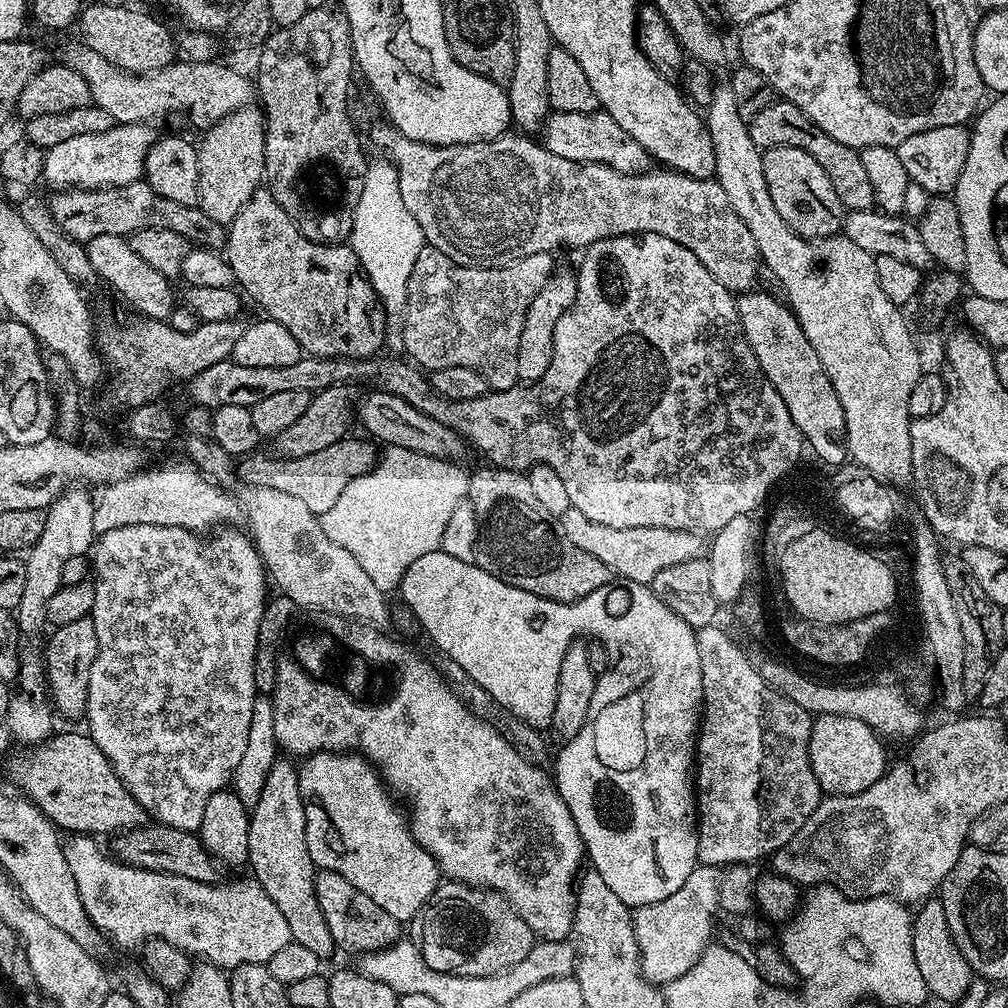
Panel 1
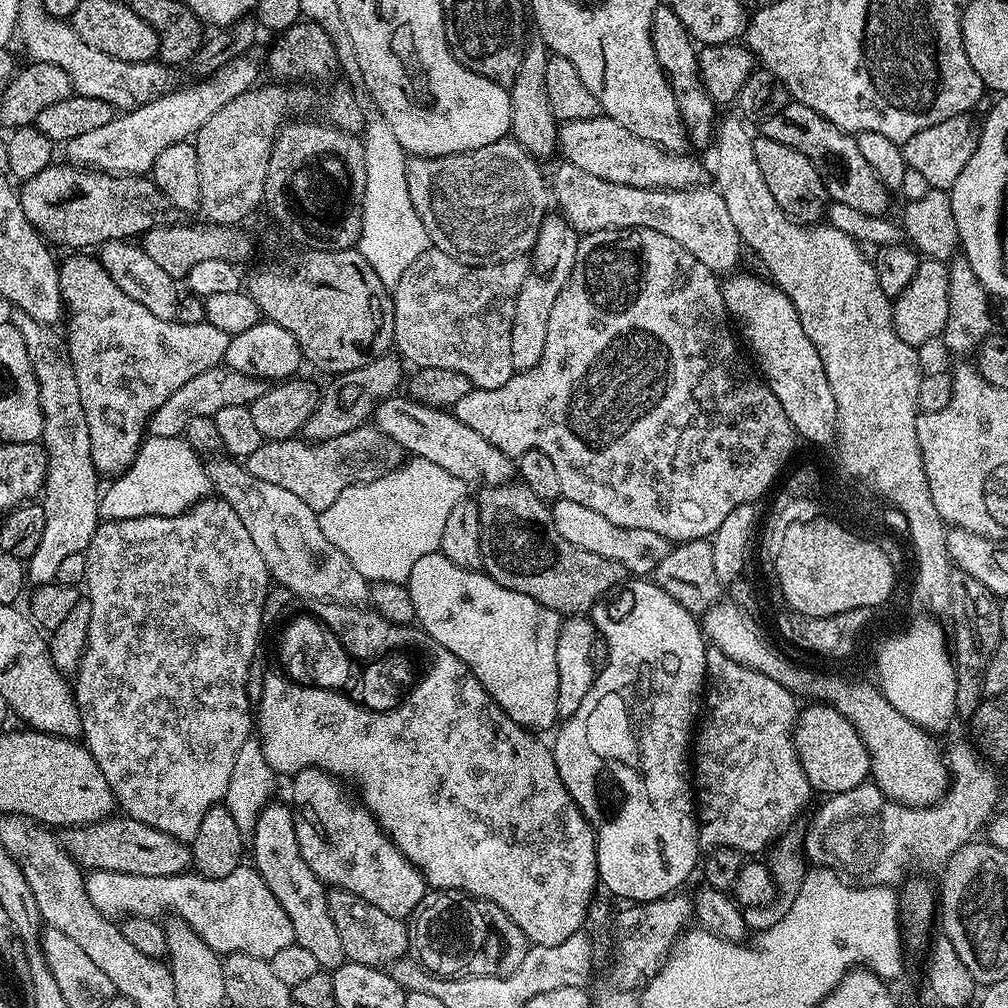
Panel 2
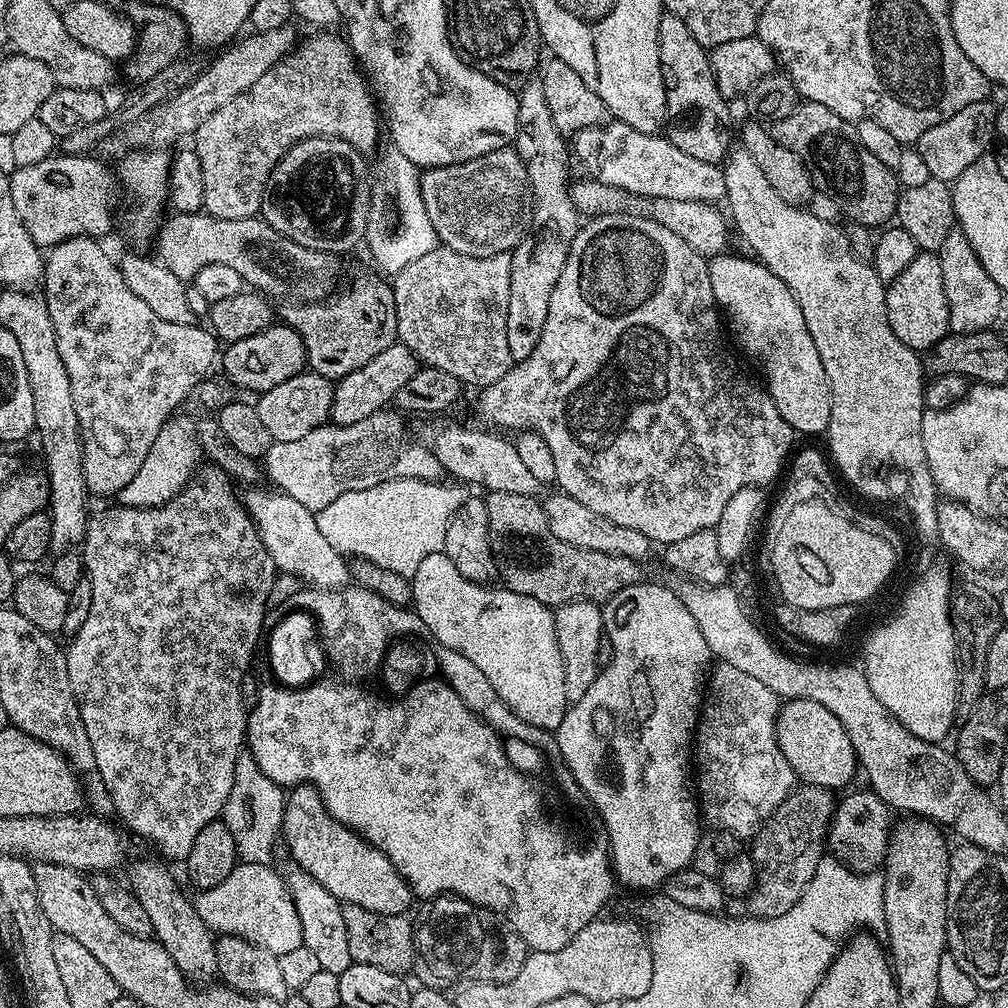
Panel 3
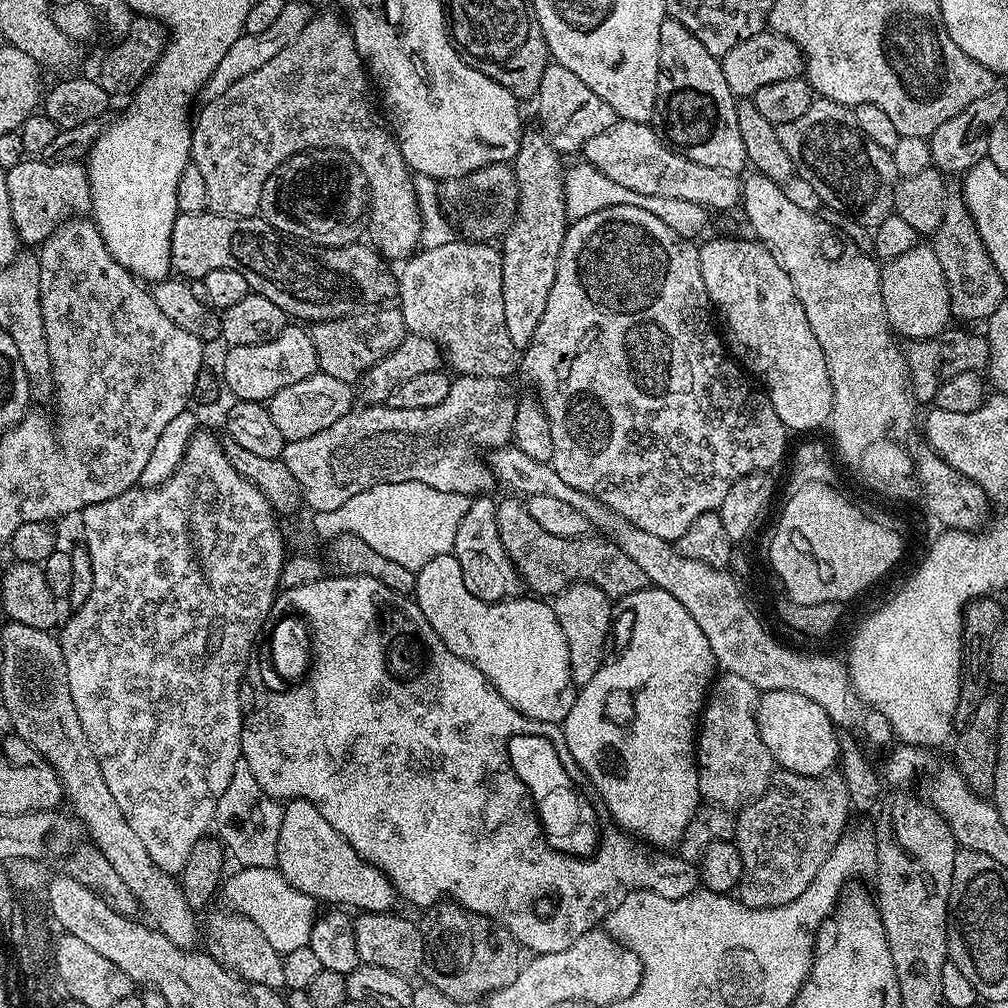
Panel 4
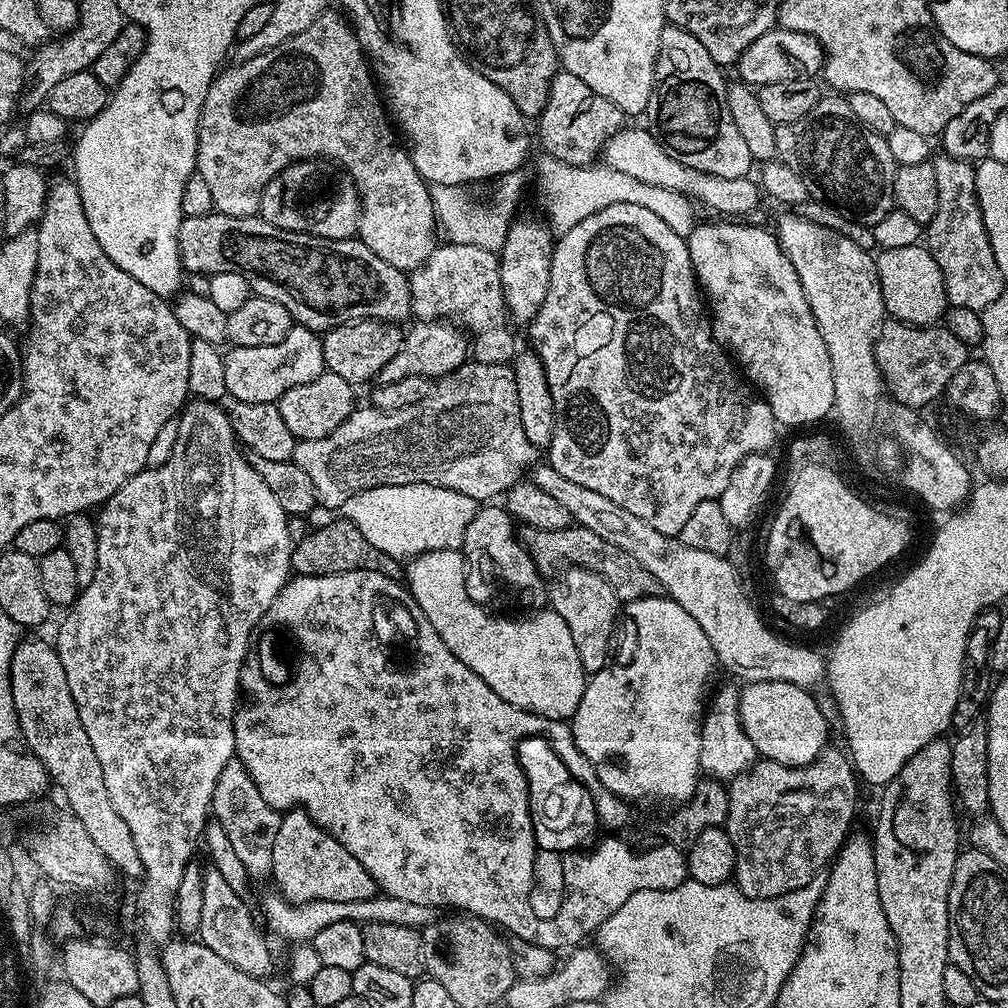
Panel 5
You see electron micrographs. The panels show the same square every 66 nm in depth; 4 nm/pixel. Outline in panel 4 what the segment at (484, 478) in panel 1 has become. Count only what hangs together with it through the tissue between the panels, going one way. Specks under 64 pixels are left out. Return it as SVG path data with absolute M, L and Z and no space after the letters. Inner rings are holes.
M519 499L500 500L496 506L496 521L498 522L498 538L506 550L506 554L512 560L512 567L515 568L517 577L529 588L529 593L540 598L552 598L556 593L563 592L569 584L593 584L602 590L610 598L623 598L634 594L638 590L649 587L646 573L630 554L626 554L618 545L607 538L601 538L596 534L585 534L579 540L570 538L558 538L554 534L542 530L534 518L530 518L527 507Z

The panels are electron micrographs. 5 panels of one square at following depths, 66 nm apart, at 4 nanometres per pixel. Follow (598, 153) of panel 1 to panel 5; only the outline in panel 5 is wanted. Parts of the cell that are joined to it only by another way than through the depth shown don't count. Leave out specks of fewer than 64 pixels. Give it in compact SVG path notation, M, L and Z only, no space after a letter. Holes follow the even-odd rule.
M625 126L615 132L604 146L602 160L614 171L630 174L638 178L639 182L650 183L652 186L665 187L677 191L678 194L691 197L697 205L705 204L716 212L721 212L724 218L744 218L747 212L752 212L762 201L762 189L755 179L743 176L742 178L718 178L710 174L702 174L682 162L678 158L670 158L666 150L652 137L647 127L631 128Z

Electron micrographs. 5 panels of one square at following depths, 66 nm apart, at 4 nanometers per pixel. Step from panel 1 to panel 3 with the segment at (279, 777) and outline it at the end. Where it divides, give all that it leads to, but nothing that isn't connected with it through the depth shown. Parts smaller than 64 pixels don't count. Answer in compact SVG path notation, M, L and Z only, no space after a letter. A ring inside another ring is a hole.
M292 866L289 869L289 872L286 872L286 883L298 910L298 922L302 922L302 942L306 950L311 950L318 957L318 966L322 970L340 977L354 963L346 935L346 922L342 919L344 905L334 898L334 894L330 894L330 890L326 890L326 886L318 886L318 882L314 882L310 874L306 874L301 868Z

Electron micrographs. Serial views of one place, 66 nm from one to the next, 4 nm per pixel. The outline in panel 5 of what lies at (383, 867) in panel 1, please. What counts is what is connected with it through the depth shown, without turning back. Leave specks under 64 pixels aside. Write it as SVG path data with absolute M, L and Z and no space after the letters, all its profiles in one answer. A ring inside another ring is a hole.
M300 808L285 811L274 838L271 879L276 879L279 895L292 904L306 902L362 902L377 895L374 878L366 874L366 866L342 846L329 832L322 830Z

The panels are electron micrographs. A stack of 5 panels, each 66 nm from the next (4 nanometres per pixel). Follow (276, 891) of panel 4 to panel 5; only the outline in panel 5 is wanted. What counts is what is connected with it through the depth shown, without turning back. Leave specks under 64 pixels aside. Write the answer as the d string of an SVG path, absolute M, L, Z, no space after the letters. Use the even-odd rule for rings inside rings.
M273 894L264 900L264 920L268 923L267 931L281 936L291 942L311 942L318 930L326 930L326 926L334 926L334 922L354 922L358 925L386 922L390 926L410 926L423 930L433 924L438 918L437 909L430 906L418 906L414 902L406 902L403 898L394 898L377 894L362 902L306 902L305 904L292 904L285 896Z

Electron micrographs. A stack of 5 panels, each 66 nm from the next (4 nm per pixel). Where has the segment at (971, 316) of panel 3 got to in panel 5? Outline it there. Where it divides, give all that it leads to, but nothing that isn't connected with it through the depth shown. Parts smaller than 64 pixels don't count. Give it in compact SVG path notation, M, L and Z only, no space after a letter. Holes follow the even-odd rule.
M940 154L931 163L934 178L938 178L938 210L926 225L926 247L942 272L949 305L981 313L994 298L1005 295L1006 281L994 259L986 222L982 222L976 193L976 169L969 161L947 154Z

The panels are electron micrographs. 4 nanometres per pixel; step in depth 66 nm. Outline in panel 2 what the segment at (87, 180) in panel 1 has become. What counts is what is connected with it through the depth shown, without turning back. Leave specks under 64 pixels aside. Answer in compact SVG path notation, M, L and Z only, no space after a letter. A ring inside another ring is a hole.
M247 54L234 58L211 76L192 82L189 88L177 87L141 108L133 108L123 114L113 115L106 126L78 134L78 138L67 141L67 159L73 165L97 172L110 172L117 176L143 176L151 173L152 163L166 150L178 142L195 137L199 128L206 126L226 102L234 102L238 94L248 92L262 76L262 60Z

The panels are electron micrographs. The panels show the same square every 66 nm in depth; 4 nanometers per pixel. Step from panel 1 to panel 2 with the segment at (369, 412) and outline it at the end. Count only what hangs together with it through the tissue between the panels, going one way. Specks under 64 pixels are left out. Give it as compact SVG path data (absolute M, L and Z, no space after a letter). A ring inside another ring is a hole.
M404 394L388 396L376 407L374 427L386 434L405 453L413 457L434 462L442 466L449 474L454 474L465 486L487 486L489 484L507 484L514 476L513 457L502 454L478 430L470 430L451 411L432 408L428 404L419 404Z

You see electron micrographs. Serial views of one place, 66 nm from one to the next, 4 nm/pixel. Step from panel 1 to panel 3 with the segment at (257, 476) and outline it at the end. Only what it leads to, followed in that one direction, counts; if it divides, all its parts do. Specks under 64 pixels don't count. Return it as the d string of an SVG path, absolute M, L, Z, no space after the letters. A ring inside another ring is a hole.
M385 410L350 426L326 423L294 442L274 442L262 458L263 475L269 476L279 491L302 502L302 506L314 514L330 506L334 498L342 498L342 494L366 490L382 482L439 481L442 469L438 458L431 447L424 445L423 448L408 437L399 418L395 411Z

